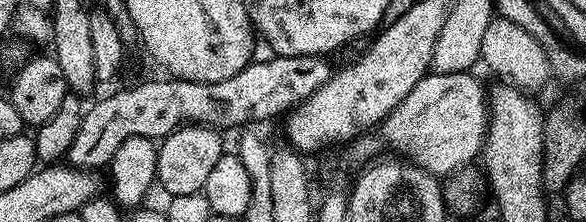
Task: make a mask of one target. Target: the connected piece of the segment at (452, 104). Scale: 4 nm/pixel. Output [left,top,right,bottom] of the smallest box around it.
[380,71,488,179]

